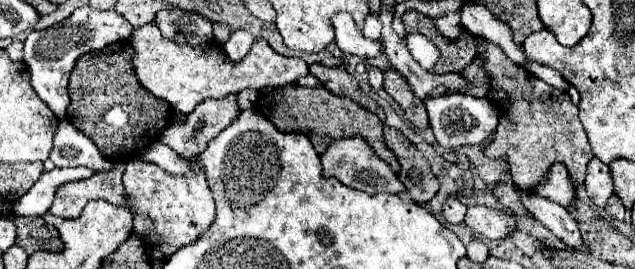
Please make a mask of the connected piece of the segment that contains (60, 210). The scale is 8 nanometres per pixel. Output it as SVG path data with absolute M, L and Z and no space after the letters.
M114 164L114 170L92 174L92 176L86 178L86 180L62 184L62 186L56 190L56 198L54 198L54 204L52 204L52 208L50 208L50 214L60 216L60 218L76 218L90 200L106 200L106 202L110 202L110 204L114 204L114 206L128 208L128 206L124 206L122 172L124 172L124 164Z

